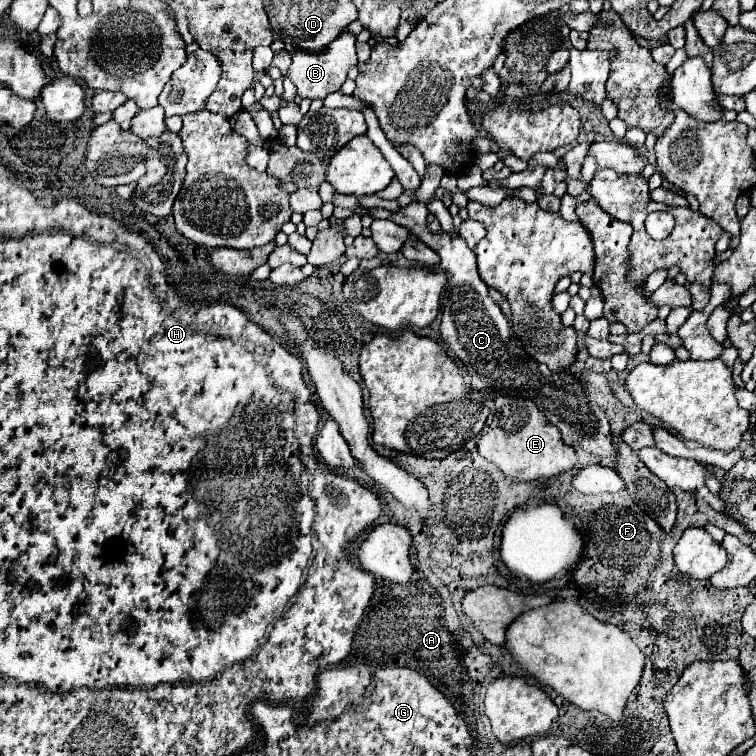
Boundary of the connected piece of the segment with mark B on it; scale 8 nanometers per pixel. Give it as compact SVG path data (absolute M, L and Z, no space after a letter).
M343 30L323 52L305 52L305 50L295 50L291 54L291 66L289 66L289 80L297 86L297 94L301 98L325 98L331 92L337 92L345 78L347 70L357 64L355 56L355 36L347 30Z

